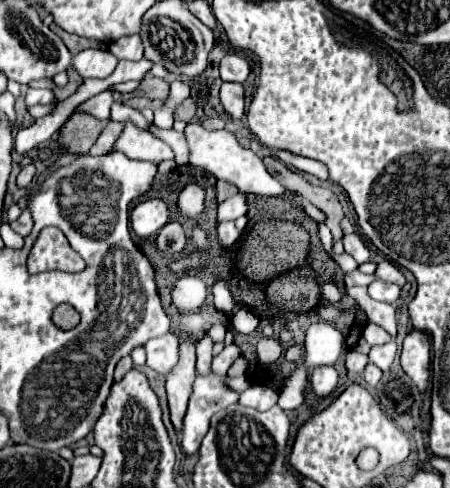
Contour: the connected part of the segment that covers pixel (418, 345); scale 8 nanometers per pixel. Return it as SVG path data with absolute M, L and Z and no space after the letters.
M412 330L404 338L404 346L400 354L400 364L404 372L408 372L408 376L422 392L426 392L431 383L431 349L428 336L420 330Z

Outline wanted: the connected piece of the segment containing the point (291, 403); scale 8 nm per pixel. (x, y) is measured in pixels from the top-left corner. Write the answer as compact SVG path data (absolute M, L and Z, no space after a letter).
M298 368L284 384L282 392L279 392L278 406L290 412L294 408L298 408L302 402L304 402L304 390L306 390L306 368Z

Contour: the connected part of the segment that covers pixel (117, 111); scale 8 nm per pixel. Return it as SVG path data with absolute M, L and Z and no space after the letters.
M112 104L112 120L120 122L134 122L140 129L148 131L149 124L140 111L126 106L126 104Z

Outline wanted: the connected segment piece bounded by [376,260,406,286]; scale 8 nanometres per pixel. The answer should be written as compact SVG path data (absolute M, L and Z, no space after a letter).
M386 260L378 264L376 276L382 278L382 280L386 280L386 282L394 282L394 284L398 284L398 286L404 286L404 284L406 284L406 278L402 276L402 272L400 272L394 264L390 264L390 262L386 262Z

